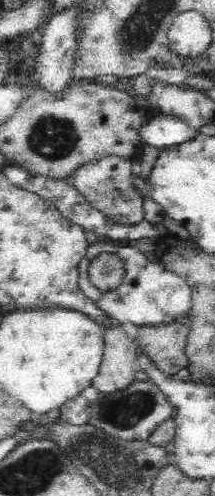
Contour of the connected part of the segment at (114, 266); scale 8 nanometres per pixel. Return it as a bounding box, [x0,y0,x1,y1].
[89,253,124,291]

